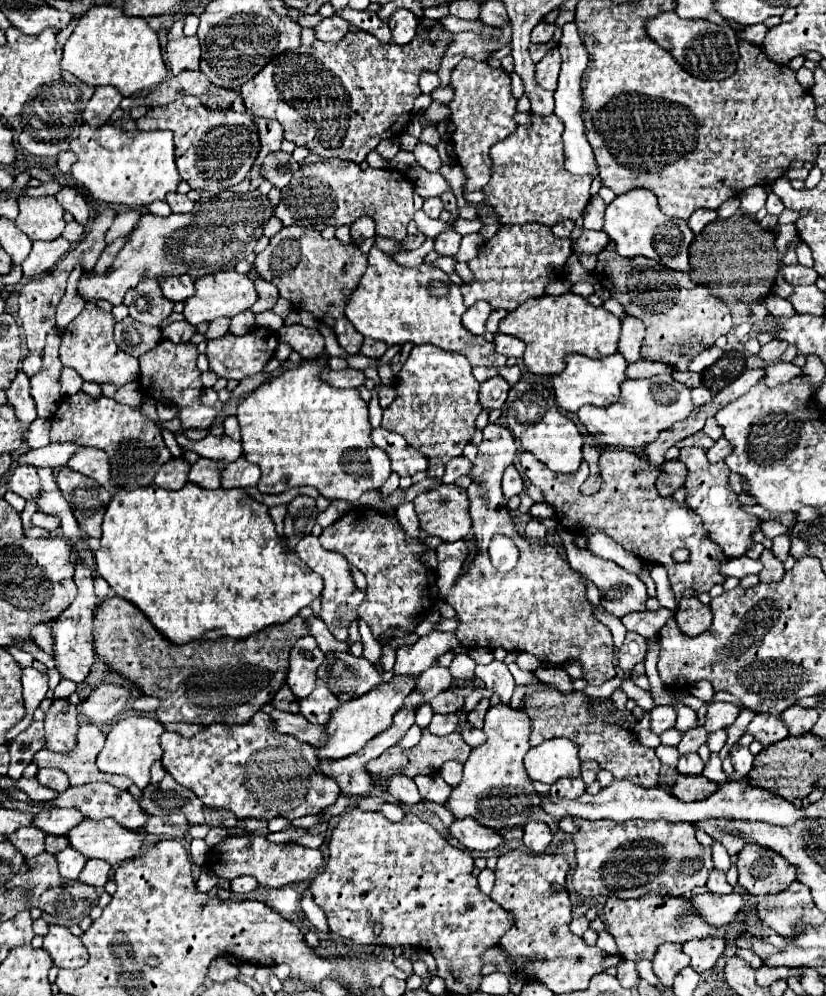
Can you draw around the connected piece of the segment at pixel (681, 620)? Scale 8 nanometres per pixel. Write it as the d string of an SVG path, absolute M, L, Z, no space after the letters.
M696 596L682 598L678 602L678 610L674 614L676 624L682 634L686 636L698 636L712 624L712 612L710 606L702 604Z

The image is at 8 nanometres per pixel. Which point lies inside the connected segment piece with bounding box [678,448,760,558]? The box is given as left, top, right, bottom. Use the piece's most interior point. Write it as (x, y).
(707, 492)

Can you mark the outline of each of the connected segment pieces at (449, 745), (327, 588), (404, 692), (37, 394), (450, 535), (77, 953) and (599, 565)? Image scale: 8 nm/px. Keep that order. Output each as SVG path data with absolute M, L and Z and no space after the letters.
M424 728L422 730L422 738L420 738L420 742L414 748L402 750L398 746L392 746L380 758L370 760L364 768L370 774L374 784L382 784L384 778L390 778L394 774L404 774L408 778L414 778L418 774L434 774L434 772L440 770L440 766L446 760L458 760L458 762L464 764L468 760L468 756L470 756L470 750L472 748L466 742L462 742L462 736L458 732L452 732L450 736L434 736L434 734L428 732L428 728Z
M308 536L308 538L302 538L294 550L308 566L310 570L314 570L316 574L320 574L324 578L324 590L322 590L322 610L320 610L320 618L324 620L324 624L328 626L328 630L334 634L336 640L348 640L348 628L350 624L358 618L356 614L356 608L358 604L362 602L364 598L364 592L360 592L350 576L350 570L348 570L348 562L346 558L342 558L342 554L336 554L336 552L328 552L320 546L318 538L314 536Z
M394 676L390 682L380 684L376 690L370 690L368 694L364 694L364 698L356 698L352 702L340 704L330 714L330 722L324 726L328 740L324 746L316 746L316 758L318 760L340 760L340 758L346 758L346 756L358 752L360 748L364 748L364 744L368 740L372 740L376 734L384 732L392 724L396 710L400 710L404 698L414 690L414 686L416 686L416 678Z
M52 330L46 338L46 348L42 352L42 370L30 378L30 392L38 406L38 416L49 420L56 412L56 406L62 400L60 394L60 370L62 364L58 360L60 348L60 330Z
M442 484L414 500L420 530L438 536L442 542L464 540L472 528L466 490L456 484Z
M50 926L44 938L44 950L58 968L82 968L88 962L84 944L66 926Z
M561 525L558 526L557 532L560 535L566 554L568 554L568 562L570 566L580 572L584 578L592 580L596 584L596 588L600 590L600 604L606 612L614 614L616 618L622 618L630 612L638 612L638 610L646 610L646 586L640 578L636 578L634 574L628 574L626 570L622 570L616 562L612 560L604 560L604 558L596 558L590 550L580 550L574 546L574 536L565 530Z

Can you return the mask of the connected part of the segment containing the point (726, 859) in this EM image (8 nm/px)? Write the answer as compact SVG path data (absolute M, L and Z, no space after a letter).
M714 842L714 846L712 846L712 860L714 860L714 866L724 872L728 872L728 868L732 866L730 854L724 850L724 846L720 846L720 842Z

